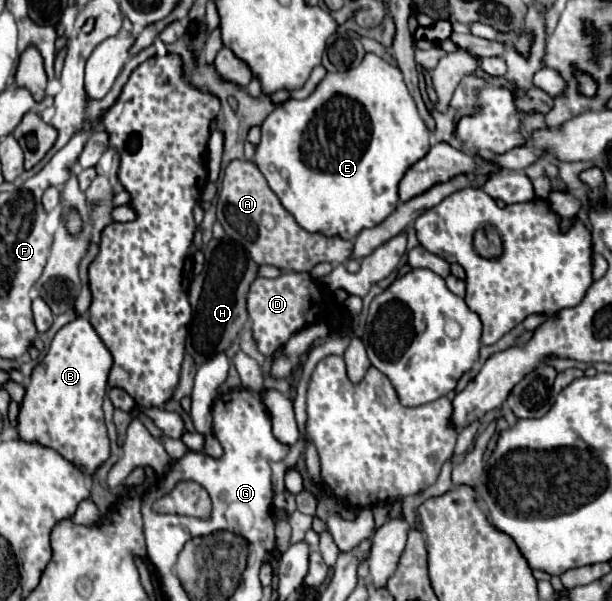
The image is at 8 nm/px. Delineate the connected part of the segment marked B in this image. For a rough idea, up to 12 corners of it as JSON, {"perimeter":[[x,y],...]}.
{"perimeter":[[88,317],[32,371],[18,439],[90,477],[110,457],[112,355]]}

